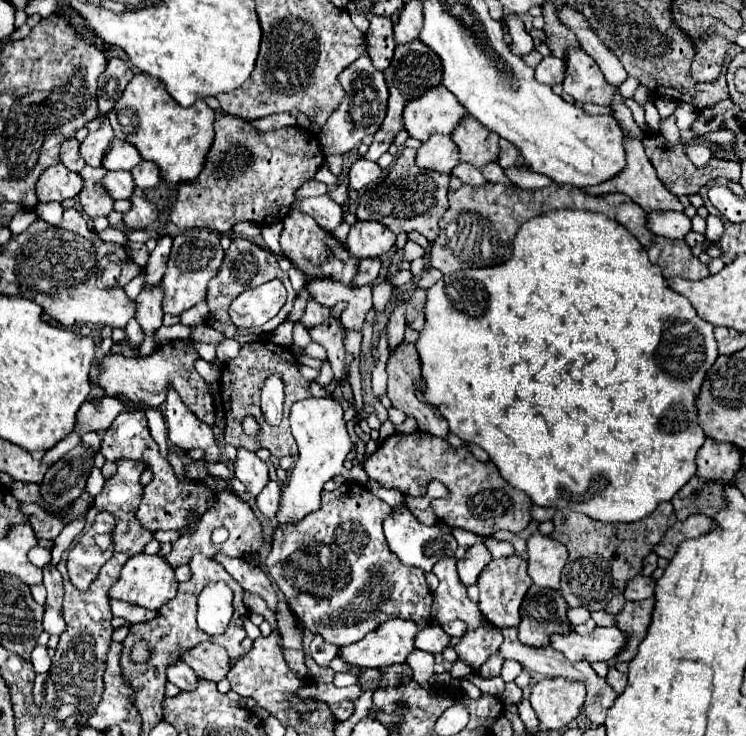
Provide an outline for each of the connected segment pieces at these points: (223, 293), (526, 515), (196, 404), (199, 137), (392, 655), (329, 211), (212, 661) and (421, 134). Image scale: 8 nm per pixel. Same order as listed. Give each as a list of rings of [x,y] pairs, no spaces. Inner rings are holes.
[[[235,238],[235,240],[231,242],[231,248],[227,250],[227,254],[225,254],[225,258],[223,258],[223,264],[221,264],[217,276],[213,276],[213,278],[209,280],[209,286],[207,286],[207,298],[205,298],[205,302],[207,302],[207,306],[209,306],[209,324],[211,324],[213,328],[217,328],[219,332],[223,332],[225,336],[233,338],[239,330],[233,326],[233,322],[231,322],[231,318],[229,318],[229,314],[227,314],[227,308],[229,308],[231,300],[233,300],[235,296],[239,296],[243,290],[255,288],[255,286],[259,286],[259,284],[271,280],[271,278],[279,278],[279,280],[285,284],[285,288],[287,288],[287,292],[289,292],[287,304],[285,304],[277,316],[269,320],[267,324],[250,329],[250,334],[267,334],[267,332],[275,330],[281,322],[285,322],[289,310],[293,308],[293,302],[295,302],[295,298],[297,298],[297,292],[291,288],[291,282],[289,282],[287,274],[281,272],[277,256],[273,256],[271,252],[267,252],[267,250],[259,248],[259,246],[255,246],[255,244],[249,242],[249,240]]]
[[[421,430],[385,438],[379,450],[367,458],[363,468],[369,478],[385,488],[397,488],[405,496],[425,496],[427,484],[439,480],[449,490],[449,496],[433,500],[433,510],[449,528],[463,528],[477,536],[491,536],[499,530],[519,534],[531,522],[533,500],[505,482],[493,462],[479,462],[467,446],[453,448],[447,440]]]
[[[175,340],[169,342],[161,348],[157,348],[151,356],[147,358],[127,358],[121,354],[107,354],[99,360],[99,374],[97,374],[97,386],[107,394],[107,396],[115,396],[121,400],[129,400],[133,404],[151,408],[151,386],[153,386],[153,398],[155,404],[163,404],[165,396],[167,396],[167,388],[175,388],[175,392],[179,394],[179,398],[183,400],[183,404],[205,424],[213,426],[213,418],[215,418],[215,406],[213,406],[213,398],[207,392],[207,384],[205,380],[197,374],[193,362],[197,360],[197,352],[189,346],[185,346],[183,342]]]
[[[137,74],[111,110],[109,122],[115,136],[133,144],[143,160],[155,162],[161,180],[171,190],[177,190],[181,182],[193,182],[205,166],[207,152],[213,144],[215,112],[203,100],[183,108],[163,90],[163,86],[159,86],[159,82],[147,78],[147,74]]]
[[[391,620],[369,632],[355,644],[339,648],[337,656],[347,664],[359,668],[385,668],[405,662],[407,654],[415,650],[413,638],[419,632],[415,622]]]
[[[315,196],[299,202],[299,210],[311,216],[323,230],[335,230],[341,224],[341,206],[329,196]]]
[[[201,642],[189,652],[183,654],[183,662],[189,664],[199,678],[209,682],[221,682],[231,668],[231,660],[227,658],[227,650],[215,642]]]
[[[437,84],[423,96],[407,102],[401,118],[409,138],[425,142],[435,132],[451,134],[451,130],[455,130],[455,122],[459,122],[463,114],[465,110],[459,100],[443,84]]]

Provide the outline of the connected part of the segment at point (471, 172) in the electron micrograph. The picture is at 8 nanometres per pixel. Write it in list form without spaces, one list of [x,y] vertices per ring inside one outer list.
[[[459,162],[459,166],[455,168],[455,172],[453,172],[455,176],[459,176],[461,178],[461,182],[463,184],[473,184],[473,186],[481,186],[481,184],[487,184],[487,180],[483,178],[483,174],[479,172],[479,168],[475,168],[473,164],[469,164],[469,162]]]

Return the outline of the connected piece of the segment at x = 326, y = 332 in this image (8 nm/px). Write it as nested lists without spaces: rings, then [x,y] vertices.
[[[327,318],[325,322],[321,322],[319,326],[307,328],[309,336],[313,342],[321,344],[327,354],[329,354],[329,364],[335,372],[335,380],[339,380],[345,374],[345,366],[343,366],[343,358],[345,358],[345,346],[343,346],[343,332],[341,326],[337,324],[337,320]]]

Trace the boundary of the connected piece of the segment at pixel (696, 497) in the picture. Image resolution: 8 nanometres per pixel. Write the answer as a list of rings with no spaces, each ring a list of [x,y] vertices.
[[[691,478],[673,498],[671,504],[675,508],[677,520],[683,520],[691,514],[715,516],[723,502],[723,484],[719,482],[701,482],[699,478]]]

